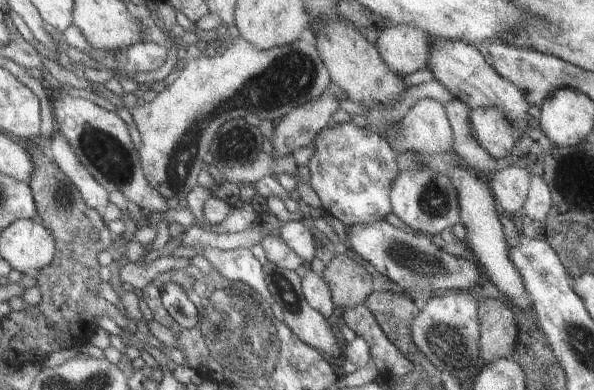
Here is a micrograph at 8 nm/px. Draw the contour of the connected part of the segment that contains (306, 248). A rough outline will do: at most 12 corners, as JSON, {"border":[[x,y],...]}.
{"border":[[300,221],[279,225],[279,234],[302,261],[311,262],[318,245]]}

